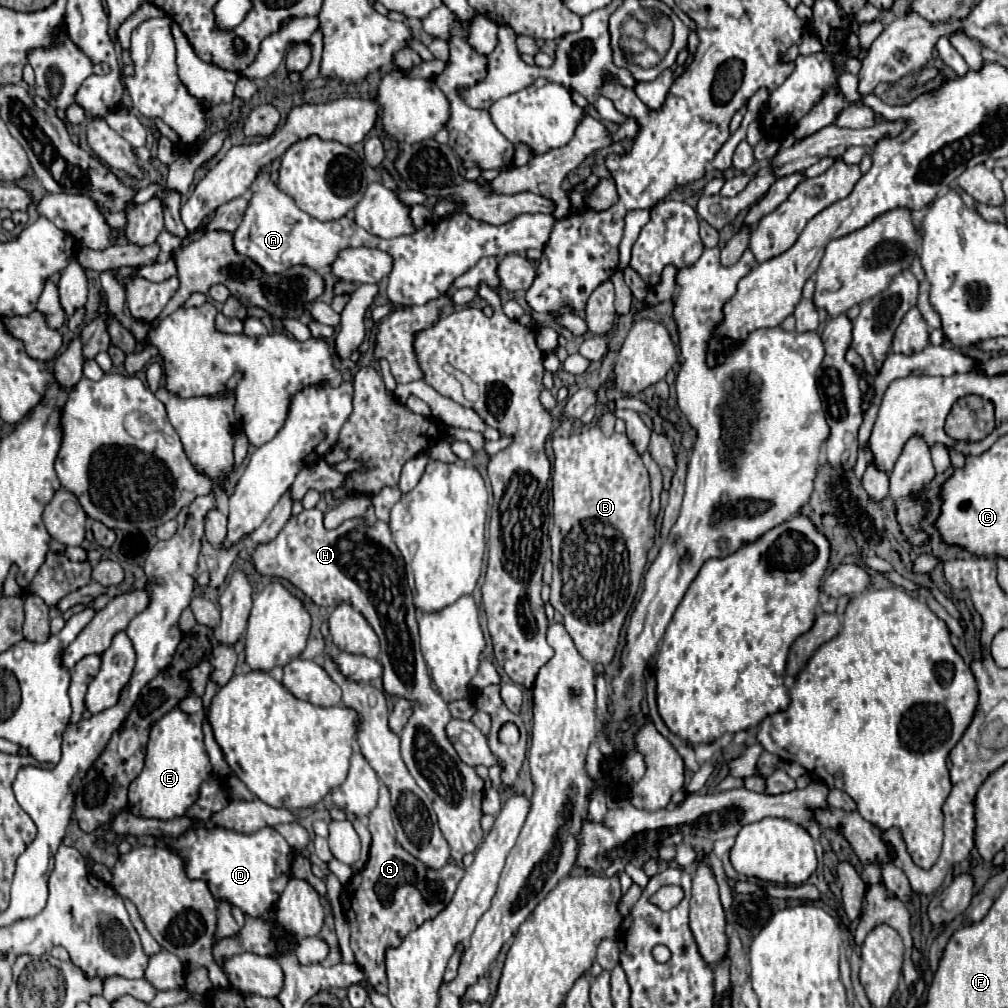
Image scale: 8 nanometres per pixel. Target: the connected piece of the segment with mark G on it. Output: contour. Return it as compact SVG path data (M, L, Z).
M382 784L378 806L372 810L368 824L368 830L372 834L370 858L364 870L354 874L342 892L342 908L346 920L352 926L352 952L356 956L356 962L362 966L366 978L380 994L386 994L388 990L384 966L386 950L390 946L398 946L408 932L416 930L422 922L434 918L440 910L444 910L446 904L452 900L458 882L464 876L464 868L450 862L444 868L434 870L434 878L430 878L432 870L428 870L420 860L410 856L396 842L396 829L392 824L395 815L390 792Z

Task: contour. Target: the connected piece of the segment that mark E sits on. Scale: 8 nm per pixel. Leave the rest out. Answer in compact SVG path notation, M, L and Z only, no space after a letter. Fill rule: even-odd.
M174 708L152 726L144 770L128 788L128 810L134 816L160 820L184 816L186 810L198 800L200 784L210 778L210 774L212 766L204 748L202 718Z

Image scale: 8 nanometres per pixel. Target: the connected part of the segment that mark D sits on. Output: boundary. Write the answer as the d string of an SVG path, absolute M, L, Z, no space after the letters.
M270 826L254 834L238 834L224 828L192 828L184 836L176 840L164 838L164 842L184 858L190 878L208 882L208 888L216 900L226 898L250 916L270 912L290 880L294 850L288 846L284 836Z

